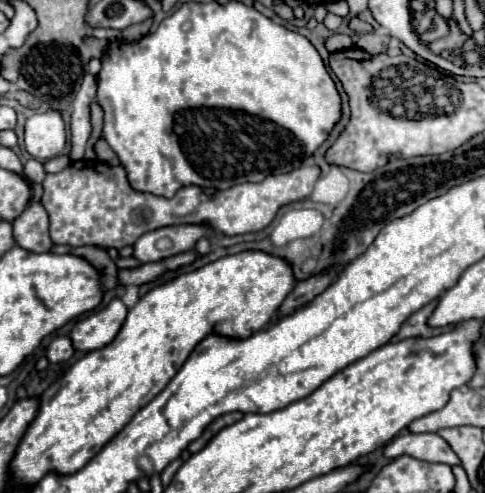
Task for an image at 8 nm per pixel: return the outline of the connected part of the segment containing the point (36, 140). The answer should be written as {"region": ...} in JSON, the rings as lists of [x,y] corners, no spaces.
{"region":[[[60,112],[34,114],[24,124],[26,152],[36,160],[50,160],[64,150],[66,134]]]}

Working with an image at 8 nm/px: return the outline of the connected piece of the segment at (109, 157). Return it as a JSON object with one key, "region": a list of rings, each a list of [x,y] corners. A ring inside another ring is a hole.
{"region":[[[98,140],[96,154],[98,154],[98,158],[100,158],[102,162],[106,162],[106,164],[110,164],[110,166],[116,166],[116,164],[118,164],[118,158],[116,158],[116,154],[110,150],[110,146],[108,146],[104,140]]]}

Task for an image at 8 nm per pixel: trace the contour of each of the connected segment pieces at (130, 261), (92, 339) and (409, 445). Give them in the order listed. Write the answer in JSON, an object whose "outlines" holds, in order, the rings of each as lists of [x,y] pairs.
{"outlines":[[[[110,248],[107,250],[111,259],[115,262],[116,266],[119,269],[124,269],[125,267],[138,267],[140,266],[140,262],[134,258],[133,256],[123,258],[120,256],[118,250],[114,248]]],[[[112,300],[106,308],[78,320],[70,332],[70,340],[74,350],[78,352],[92,352],[104,348],[114,340],[122,320],[126,318],[126,306],[122,300]]],[[[412,432],[400,434],[384,448],[386,458],[396,458],[402,454],[426,462],[444,462],[450,466],[458,464],[458,456],[438,434],[412,434]]]]}

